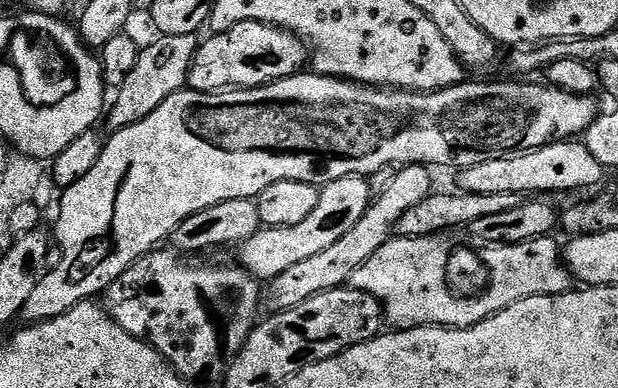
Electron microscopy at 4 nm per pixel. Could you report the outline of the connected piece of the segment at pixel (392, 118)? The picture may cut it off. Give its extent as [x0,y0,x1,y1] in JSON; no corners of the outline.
[20,70,600,322]

